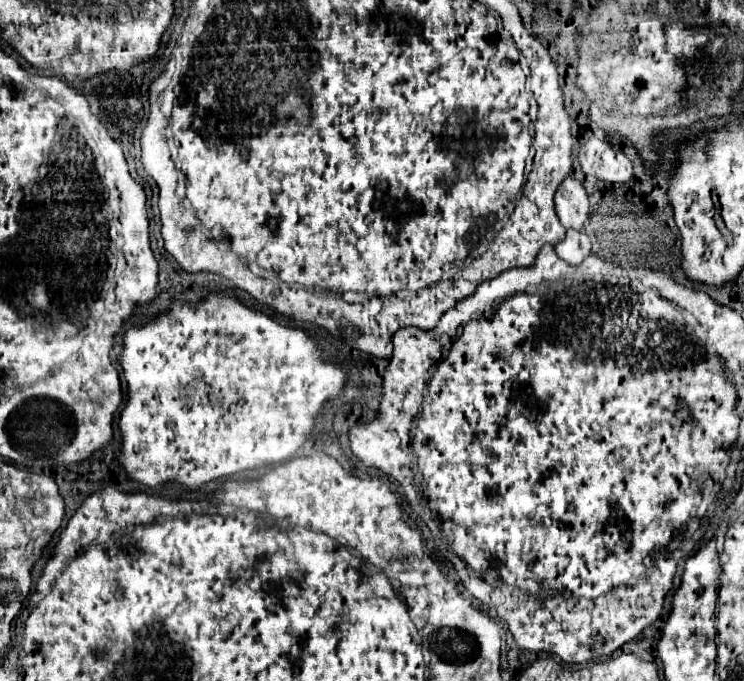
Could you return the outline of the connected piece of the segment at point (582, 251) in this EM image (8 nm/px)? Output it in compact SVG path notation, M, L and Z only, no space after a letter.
M567 231L565 239L555 247L555 253L569 265L581 265L585 255L589 255L589 251L591 251L591 241L585 233L579 231Z

